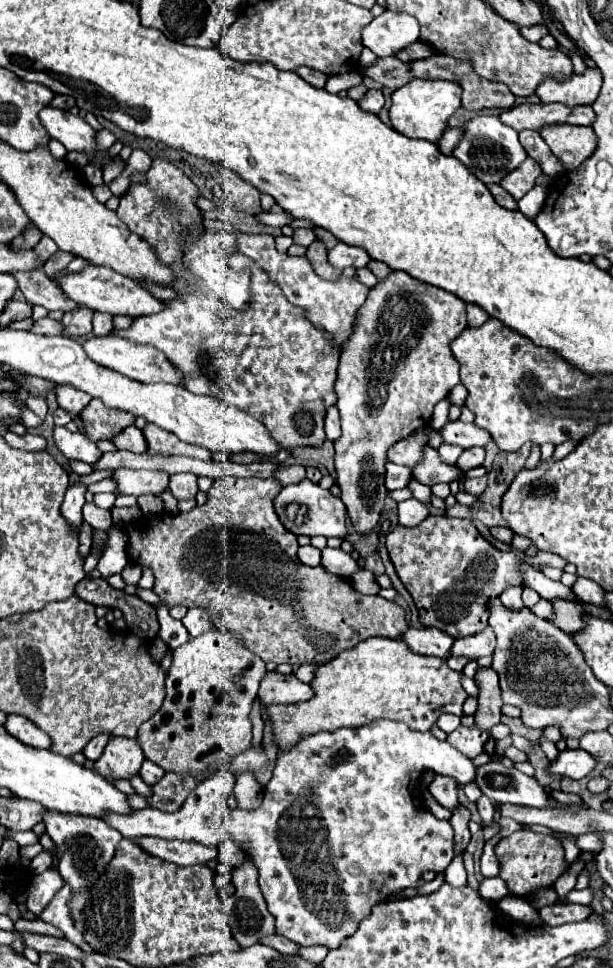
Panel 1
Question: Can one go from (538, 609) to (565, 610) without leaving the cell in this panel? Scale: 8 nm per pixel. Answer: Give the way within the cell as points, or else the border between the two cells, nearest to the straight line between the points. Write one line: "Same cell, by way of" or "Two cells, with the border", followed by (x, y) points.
Two cells, with the border (551, 600), (551, 603), (553, 604), (553, 613), (555, 613), (555, 617), (553, 617), (553, 622)

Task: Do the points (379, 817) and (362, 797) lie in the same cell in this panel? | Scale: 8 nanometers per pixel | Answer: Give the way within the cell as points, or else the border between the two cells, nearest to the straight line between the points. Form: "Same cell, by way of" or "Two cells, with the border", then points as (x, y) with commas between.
Same cell, by way of (369, 805)

